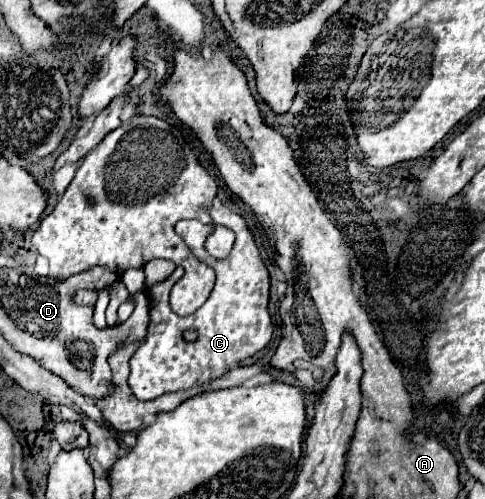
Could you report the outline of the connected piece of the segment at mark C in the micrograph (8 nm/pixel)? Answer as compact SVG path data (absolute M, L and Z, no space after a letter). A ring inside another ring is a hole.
M227 204L210 207L208 210L216 225L230 228L236 234L236 242L228 258L216 260L204 248L206 238L211 234L213 225L205 225L198 220L181 220L176 223L175 231L193 254L200 260L208 262L216 272L216 286L208 298L208 302L198 308L190 316L178 316L168 306L168 296L172 286L184 275L179 266L174 274L164 280L164 284L156 284L148 292L150 298L150 326L146 342L138 348L138 352L130 360L130 388L140 400L154 400L160 394L176 392L184 388L192 388L196 384L208 384L214 378L220 378L228 372L228 368L236 366L244 358L260 352L272 338L272 322L268 314L268 288L270 278L268 270L260 258L258 246L254 244L254 234L242 222L242 216L230 212ZM184 330L196 330L198 340L194 344L184 342Z

